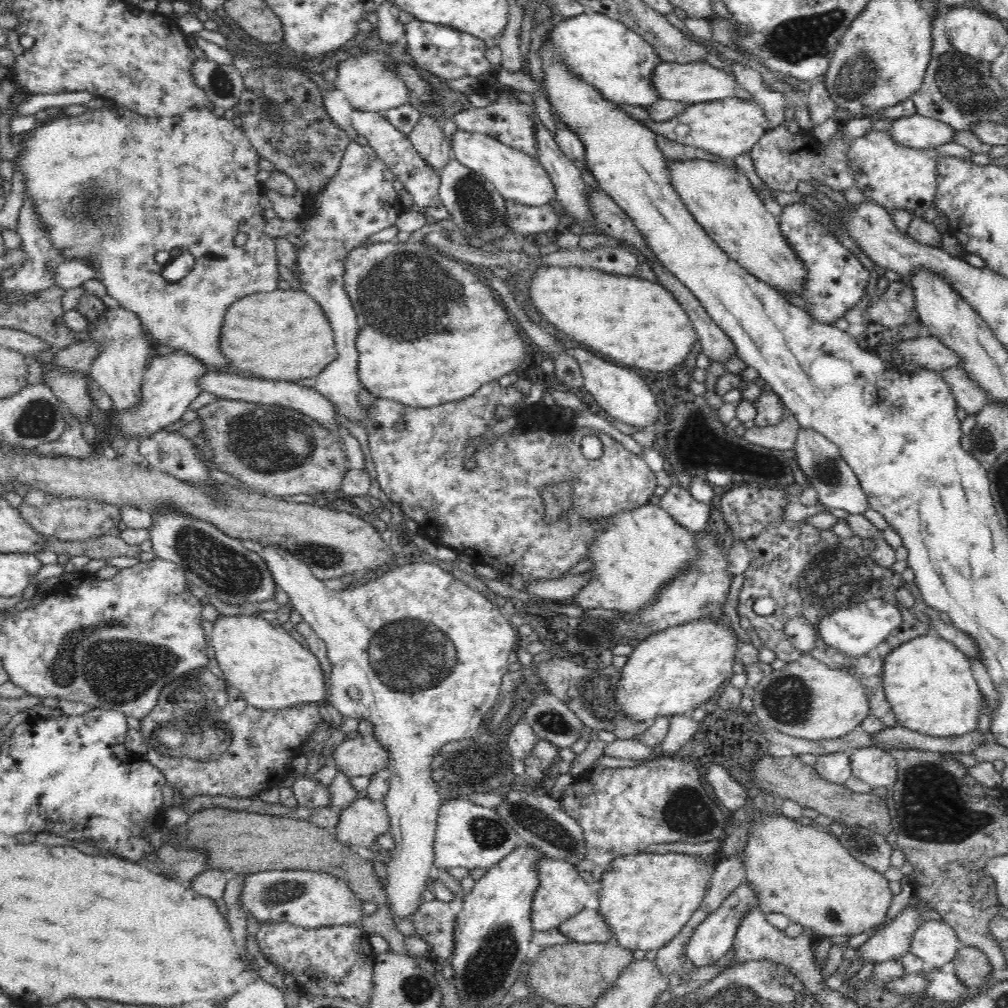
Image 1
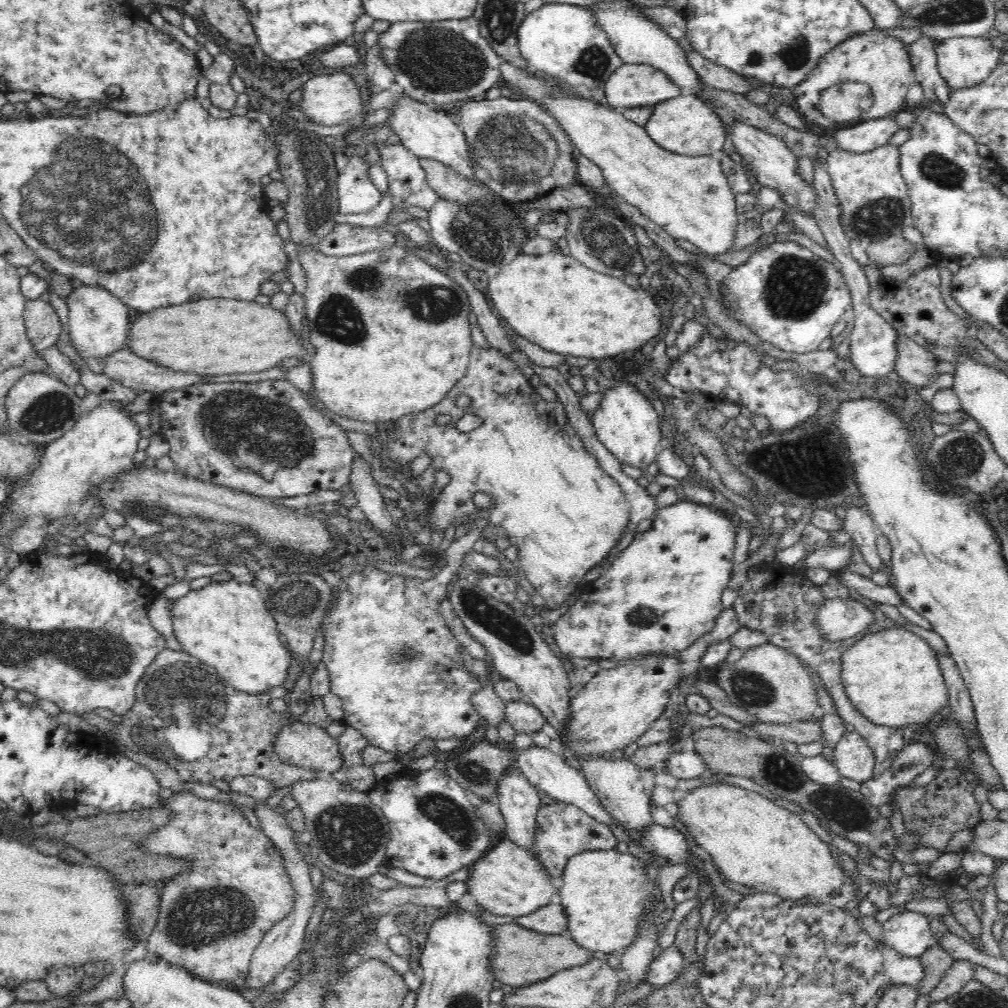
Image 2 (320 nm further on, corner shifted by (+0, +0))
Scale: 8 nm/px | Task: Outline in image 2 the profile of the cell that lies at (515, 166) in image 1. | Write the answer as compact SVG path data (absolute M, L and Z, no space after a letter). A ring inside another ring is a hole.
M406 94L398 95L392 106L394 112L387 123L391 131L400 137L399 142L412 154L420 158L431 158L446 166L451 166L466 179L475 182L479 180L474 163L471 162L471 151L467 145L466 135L458 125L452 122L448 113L435 111L426 104L414 101Z

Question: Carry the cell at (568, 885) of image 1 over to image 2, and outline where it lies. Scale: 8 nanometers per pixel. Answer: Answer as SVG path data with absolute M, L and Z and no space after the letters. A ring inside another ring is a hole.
M508 838L499 840L484 858L474 862L466 883L467 892L474 896L481 909L513 918L532 914L533 910L546 906L554 892L559 892L559 879L550 877L538 858L534 859Z

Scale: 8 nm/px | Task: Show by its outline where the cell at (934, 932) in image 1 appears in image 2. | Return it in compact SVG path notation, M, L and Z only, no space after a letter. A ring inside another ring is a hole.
M908 910L894 914L883 923L883 943L898 954L919 957L933 941L930 918Z

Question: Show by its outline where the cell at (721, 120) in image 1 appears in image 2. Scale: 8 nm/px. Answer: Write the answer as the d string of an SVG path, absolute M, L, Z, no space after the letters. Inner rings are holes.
M683 93L676 98L656 104L643 127L660 148L689 157L720 155L728 138L722 118L702 98L692 93Z

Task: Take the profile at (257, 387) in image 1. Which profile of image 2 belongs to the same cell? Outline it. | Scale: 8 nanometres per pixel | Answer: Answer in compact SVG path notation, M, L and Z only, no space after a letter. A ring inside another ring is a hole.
M127 347L104 358L104 372L111 380L135 391L150 391L158 396L165 390L185 389L204 384L204 376L174 371L136 356Z

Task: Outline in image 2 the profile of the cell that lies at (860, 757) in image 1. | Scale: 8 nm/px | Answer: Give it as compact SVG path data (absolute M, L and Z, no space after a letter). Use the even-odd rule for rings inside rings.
M856 730L844 733L833 748L832 763L839 774L861 784L873 778L875 760L866 739Z

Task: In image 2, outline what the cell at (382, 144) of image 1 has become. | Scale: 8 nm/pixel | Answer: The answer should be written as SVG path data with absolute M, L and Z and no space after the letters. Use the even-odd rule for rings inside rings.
M400 142L380 148L379 164L387 174L388 194L396 209L419 206L429 211L438 202L438 193L430 188L419 160Z

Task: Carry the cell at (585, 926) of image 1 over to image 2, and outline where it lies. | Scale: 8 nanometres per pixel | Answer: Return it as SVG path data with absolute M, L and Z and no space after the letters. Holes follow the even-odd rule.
M547 904L538 910L533 910L527 916L514 917L514 922L520 927L540 934L562 934L568 931L568 919L561 904Z

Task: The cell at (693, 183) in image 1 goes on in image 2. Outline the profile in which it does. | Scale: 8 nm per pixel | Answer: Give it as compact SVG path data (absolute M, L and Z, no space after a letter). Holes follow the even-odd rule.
M506 60L500 65L501 72L501 80L502 85L508 86L513 89L516 94L520 94L523 98L528 98L530 101L539 103L544 111L547 111L550 115L554 116L556 120L560 123L560 126L564 129L564 132L569 136L569 139L573 143L574 148L577 153L581 153L588 160L597 164L603 172L603 177L605 178L605 182L607 182L608 186L616 192L620 197L624 198L628 204L632 204L632 206L636 206L638 210L646 218L650 218L654 224L658 224L661 226L670 236L674 239L684 238L689 240L694 244L694 246L698 246L701 252L705 252L706 254L722 254L723 252L732 251L729 248L734 244L734 239L736 236L736 228L737 228L737 218L736 218L736 201L734 200L734 191L730 189L728 185L728 180L724 173L722 173L722 167L720 167L720 158L718 155L704 155L704 156L691 156L676 154L672 152L668 152L663 148L660 148L656 142L654 142L646 129L631 120L628 120L624 115L620 113L620 109L614 109L609 107L608 105L602 105L599 102L593 102L593 100L583 100L582 98L571 98L570 95L566 95L562 89L556 89L556 87L552 87L550 85L550 81L546 81L546 79L542 77L538 77L538 75L534 75L534 73L528 73L528 71L524 71L524 69L520 69L516 67L516 65L508 62Z

